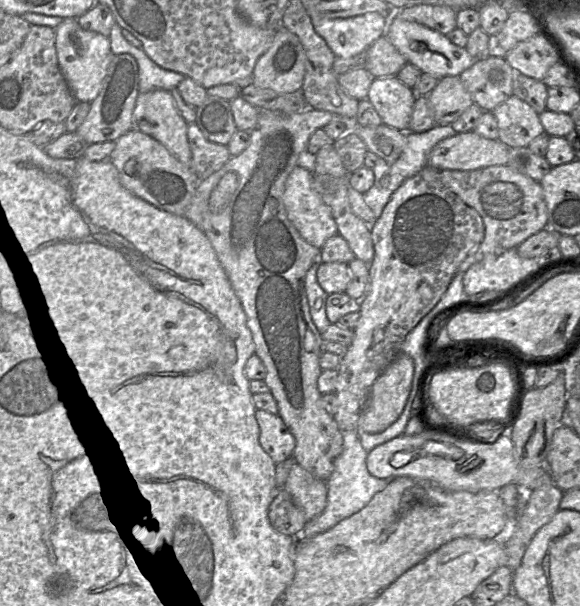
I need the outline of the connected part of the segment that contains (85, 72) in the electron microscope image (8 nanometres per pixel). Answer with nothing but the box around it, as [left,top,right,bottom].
[56,18,114,102]

